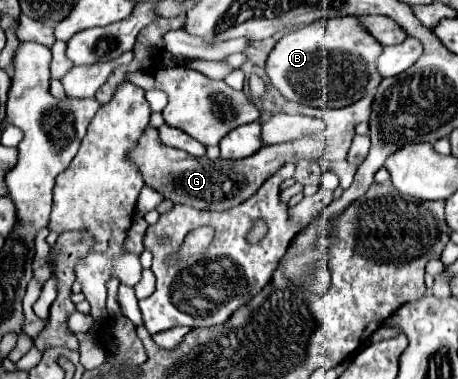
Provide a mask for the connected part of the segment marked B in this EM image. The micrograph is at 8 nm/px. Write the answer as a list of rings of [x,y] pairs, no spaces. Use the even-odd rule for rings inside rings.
[[[341,16],[341,18],[323,18],[315,20],[303,28],[297,28],[285,34],[273,48],[267,60],[267,76],[271,84],[293,102],[303,102],[305,106],[319,108],[343,108],[367,96],[367,92],[375,92],[379,82],[383,80],[377,72],[377,56],[383,52],[383,46],[369,36],[357,16]]]

